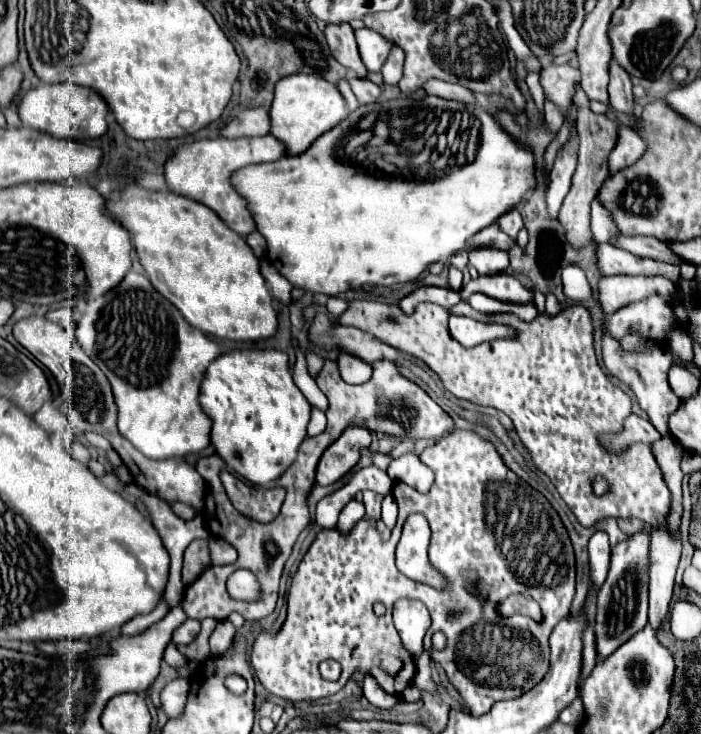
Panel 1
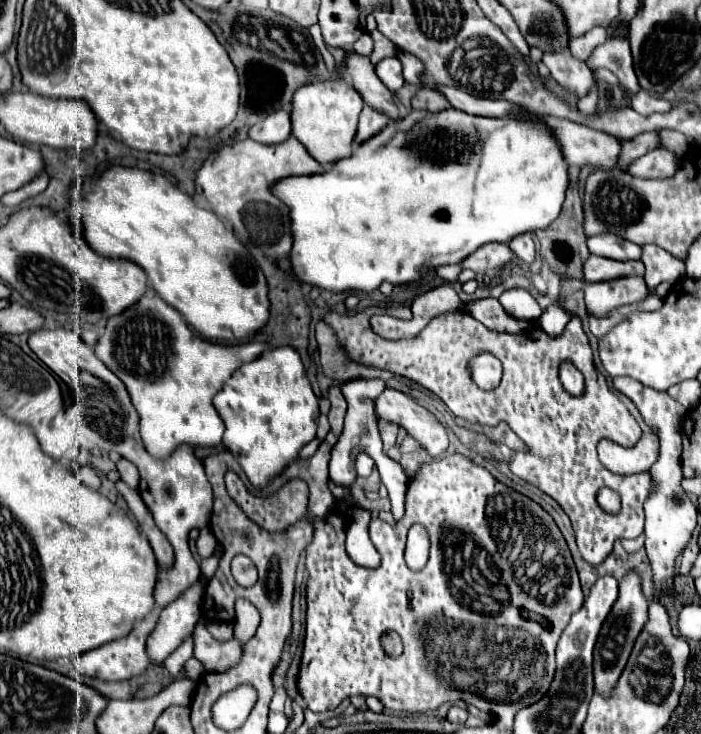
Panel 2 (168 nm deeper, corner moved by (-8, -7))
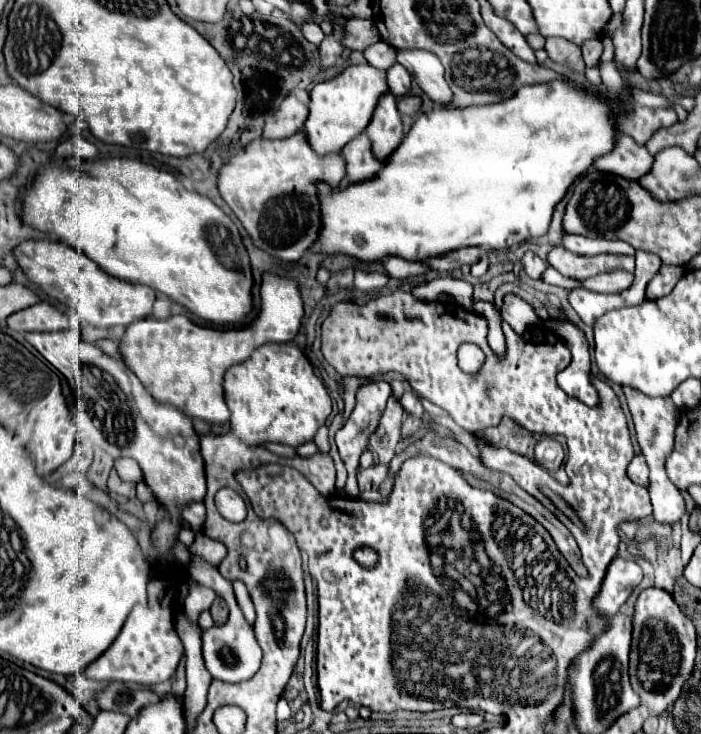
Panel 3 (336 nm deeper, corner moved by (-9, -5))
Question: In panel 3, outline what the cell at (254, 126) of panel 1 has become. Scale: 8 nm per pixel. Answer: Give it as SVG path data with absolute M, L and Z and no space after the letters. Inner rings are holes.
M289 94L279 110L269 116L263 126L263 138L287 138L304 128L307 118L307 104L303 104L295 94Z

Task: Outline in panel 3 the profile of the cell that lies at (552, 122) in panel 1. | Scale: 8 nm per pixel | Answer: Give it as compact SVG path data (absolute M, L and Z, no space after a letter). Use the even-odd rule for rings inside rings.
M593 38L593 40L587 40L583 46L583 58L585 58L585 64L587 66L595 66L603 54L603 42L599 38Z

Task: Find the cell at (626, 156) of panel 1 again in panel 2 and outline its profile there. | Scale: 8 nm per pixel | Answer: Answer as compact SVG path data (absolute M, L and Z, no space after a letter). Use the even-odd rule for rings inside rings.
M656 148L638 158L636 162L632 162L632 166L628 166L628 174L646 180L656 180L656 178L660 180L660 178L672 178L678 168L680 162L670 150Z

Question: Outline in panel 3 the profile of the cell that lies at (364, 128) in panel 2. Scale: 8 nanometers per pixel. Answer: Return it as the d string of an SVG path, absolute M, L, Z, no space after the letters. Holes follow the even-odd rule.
M361 132L353 142L349 142L341 150L341 156L345 156L345 164L347 164L345 184L373 178L383 166L377 160L377 156L373 156L373 148L369 148L369 136L365 132Z

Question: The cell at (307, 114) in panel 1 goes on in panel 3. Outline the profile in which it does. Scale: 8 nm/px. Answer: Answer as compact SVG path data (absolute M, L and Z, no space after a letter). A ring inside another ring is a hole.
M369 64L361 66L349 66L339 76L319 82L311 90L311 102L309 102L309 116L305 120L305 134L309 140L309 146L319 154L327 156L331 152L341 152L343 146L353 140L357 134L365 130L369 124L373 110L377 106L377 98L387 90L385 82L385 70L377 70Z

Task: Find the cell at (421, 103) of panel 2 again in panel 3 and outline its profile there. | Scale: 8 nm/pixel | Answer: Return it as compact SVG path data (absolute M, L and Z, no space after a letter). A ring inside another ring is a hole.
M407 94L407 96L403 96L403 100L397 106L399 106L401 114L415 114L421 108L421 98L413 96L413 94Z

